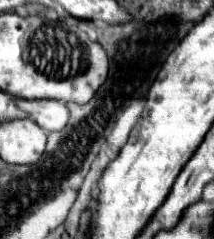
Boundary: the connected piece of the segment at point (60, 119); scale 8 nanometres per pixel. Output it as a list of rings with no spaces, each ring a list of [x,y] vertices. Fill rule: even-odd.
[[[20,99],[18,107],[32,115],[32,119],[46,131],[62,131],[70,119],[70,111],[66,103],[54,99]]]

